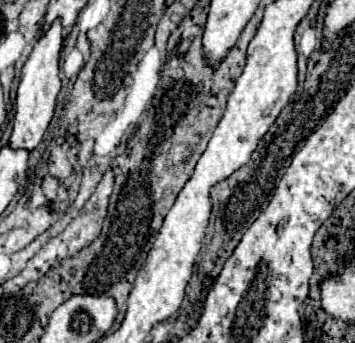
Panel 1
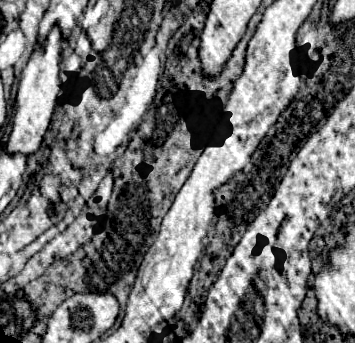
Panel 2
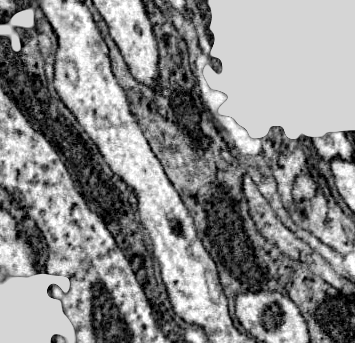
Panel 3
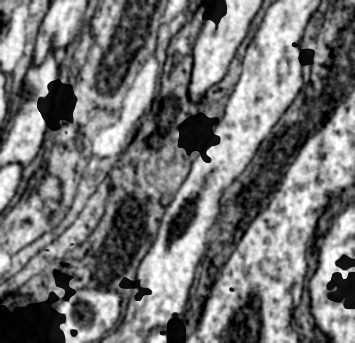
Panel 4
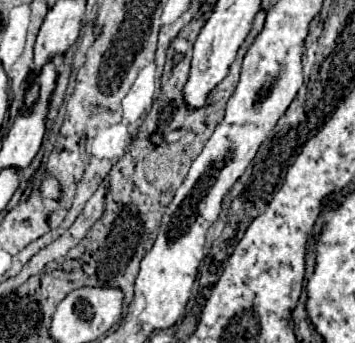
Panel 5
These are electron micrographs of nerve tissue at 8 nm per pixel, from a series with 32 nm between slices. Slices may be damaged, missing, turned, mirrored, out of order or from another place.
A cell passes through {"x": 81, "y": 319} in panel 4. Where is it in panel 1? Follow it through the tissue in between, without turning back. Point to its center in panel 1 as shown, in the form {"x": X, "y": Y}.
{"x": 78, "y": 323}

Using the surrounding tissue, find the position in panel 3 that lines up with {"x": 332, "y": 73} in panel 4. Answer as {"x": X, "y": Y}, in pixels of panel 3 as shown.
{"x": 22, "y": 73}

